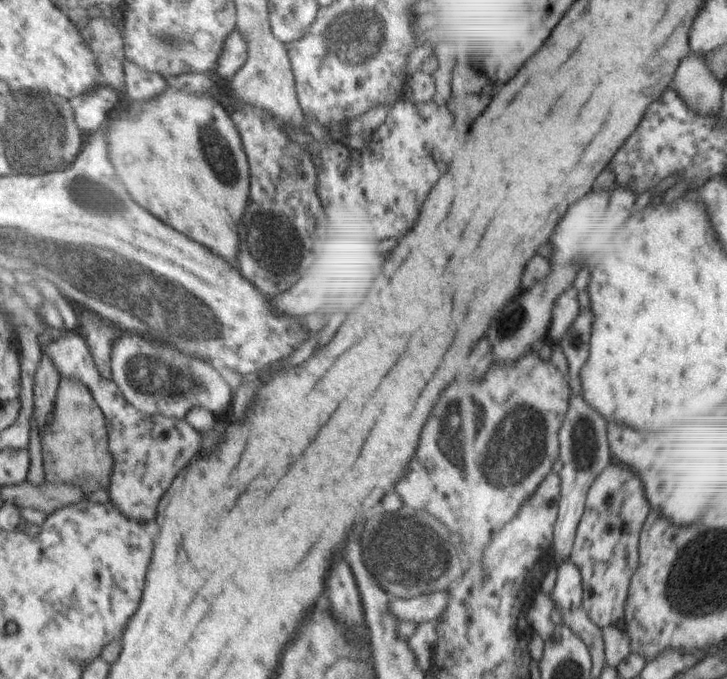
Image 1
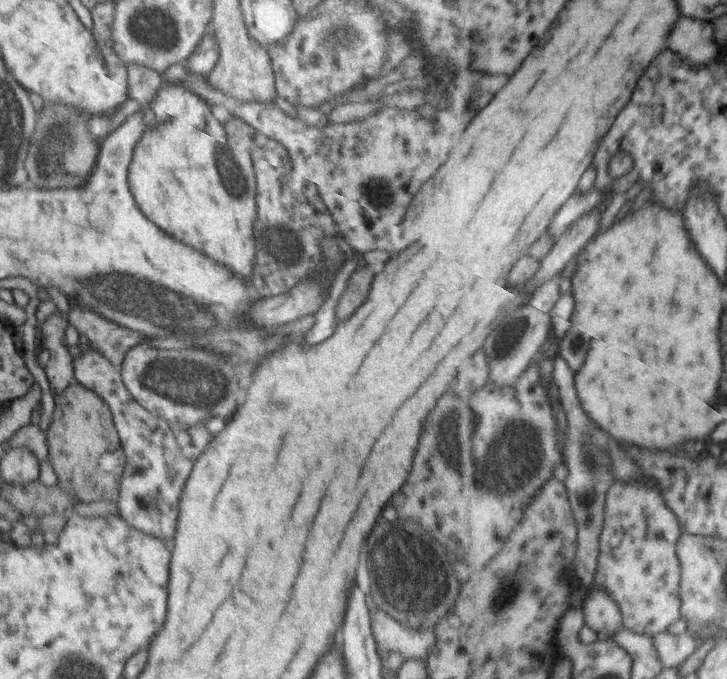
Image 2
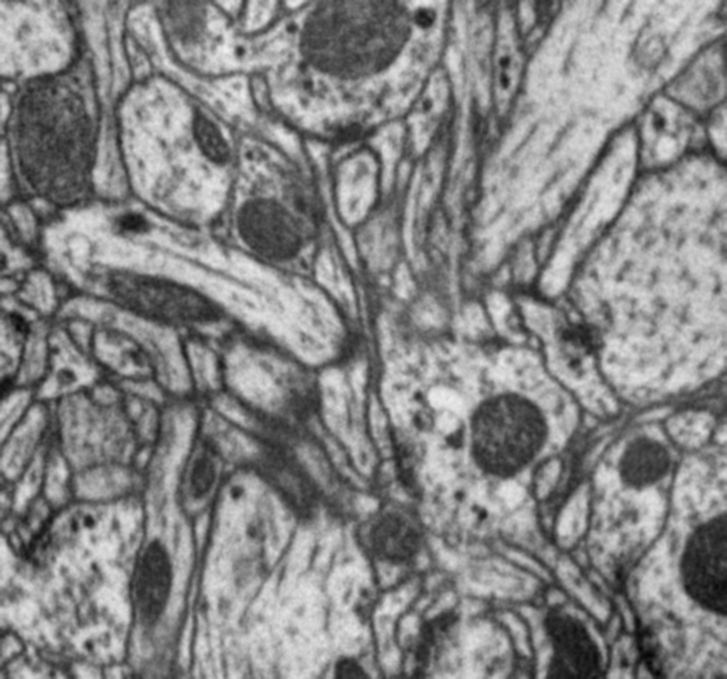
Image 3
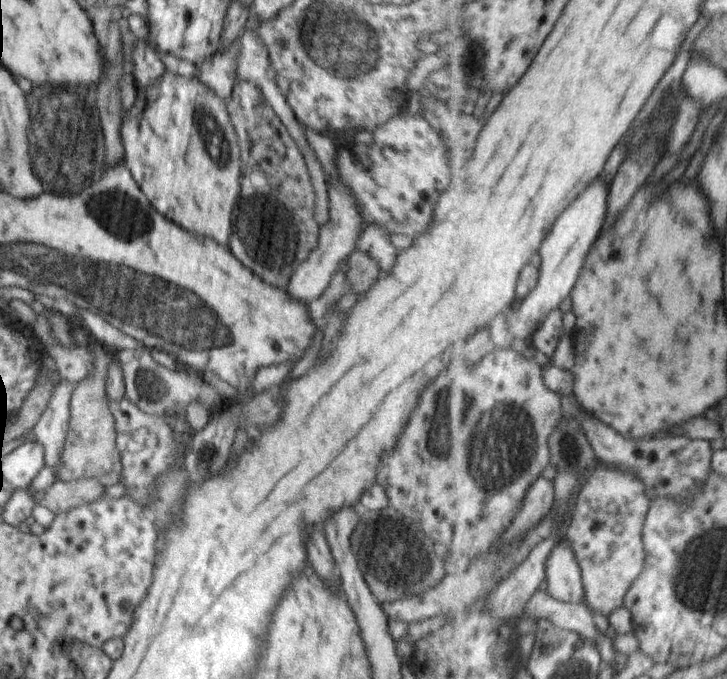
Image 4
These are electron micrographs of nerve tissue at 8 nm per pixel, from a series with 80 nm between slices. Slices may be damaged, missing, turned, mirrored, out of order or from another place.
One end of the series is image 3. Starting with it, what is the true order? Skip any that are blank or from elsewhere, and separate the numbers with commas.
3, 4, 1, 2

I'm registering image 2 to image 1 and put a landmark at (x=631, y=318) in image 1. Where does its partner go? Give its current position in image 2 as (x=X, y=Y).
(x=607, y=315)

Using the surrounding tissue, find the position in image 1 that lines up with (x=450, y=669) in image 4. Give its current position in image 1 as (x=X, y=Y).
(x=467, y=657)

